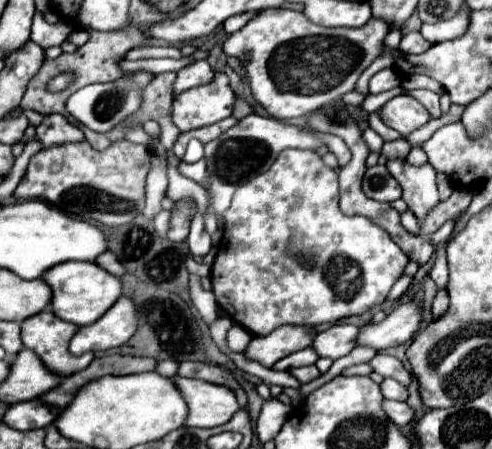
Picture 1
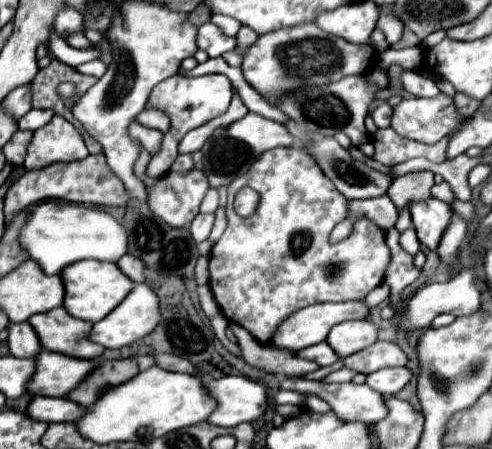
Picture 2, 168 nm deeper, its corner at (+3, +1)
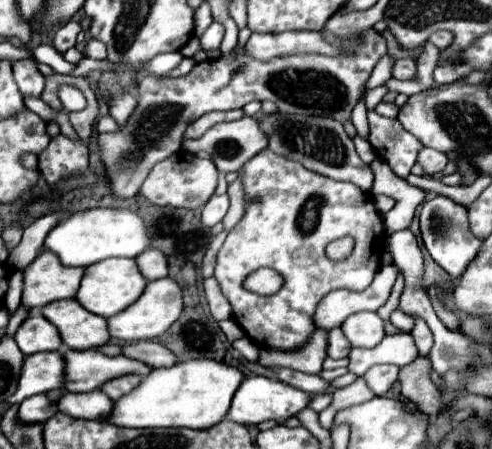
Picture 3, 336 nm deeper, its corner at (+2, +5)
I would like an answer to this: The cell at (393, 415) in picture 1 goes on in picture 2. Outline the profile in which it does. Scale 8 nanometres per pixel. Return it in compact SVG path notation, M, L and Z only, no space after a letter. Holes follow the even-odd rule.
M286 377L280 383L280 389L290 389L298 393L314 393L322 397L340 419L344 421L364 421L374 425L388 415L388 407L384 405L384 395L368 389L368 385L340 383L340 385L324 385L320 381L308 381L298 377Z

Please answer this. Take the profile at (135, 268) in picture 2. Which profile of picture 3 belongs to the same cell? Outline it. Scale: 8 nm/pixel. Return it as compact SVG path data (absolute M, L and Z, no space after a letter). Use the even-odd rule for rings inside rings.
M147 249L147 251L141 253L135 261L137 261L139 271L141 271L149 281L167 277L167 273L169 273L169 269L167 269L167 257L165 257L159 249Z

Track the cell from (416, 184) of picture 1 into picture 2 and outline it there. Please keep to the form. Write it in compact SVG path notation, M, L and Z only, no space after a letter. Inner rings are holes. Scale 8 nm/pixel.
M430 197L426 201L412 201L410 215L420 243L426 245L428 249L436 249L442 231L450 221L448 205L444 201L438 201L436 197Z

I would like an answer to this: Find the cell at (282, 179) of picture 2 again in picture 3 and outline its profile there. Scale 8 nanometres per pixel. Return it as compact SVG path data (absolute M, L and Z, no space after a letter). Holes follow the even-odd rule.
M269 149L255 155L251 161L243 167L243 187L245 195L249 199L245 217L229 231L215 265L215 277L221 285L223 295L229 299L233 307L233 319L237 325L243 327L249 339L267 345L267 349L279 349L279 351L293 351L307 343L307 339L315 331L313 313L317 303L333 289L365 289L371 281L377 269L381 267L381 255L385 251L385 227L383 217L375 209L371 193L365 193L357 189L353 183L345 181L333 181L329 177L321 177L309 169L305 169L297 161L289 161ZM341 237L353 237L355 249L345 261L331 261L325 255L327 243ZM259 267L271 267L279 275L283 275L285 283L279 293L271 297L255 295L247 289L243 289L243 281L249 273L253 273Z

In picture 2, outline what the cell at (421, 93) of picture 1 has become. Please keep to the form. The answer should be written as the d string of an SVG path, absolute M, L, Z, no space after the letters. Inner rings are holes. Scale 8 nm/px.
M404 71L402 73L402 85L408 93L412 93L416 97L436 97L436 95L440 95L440 89L436 87L436 83L432 79L418 75L416 71Z

